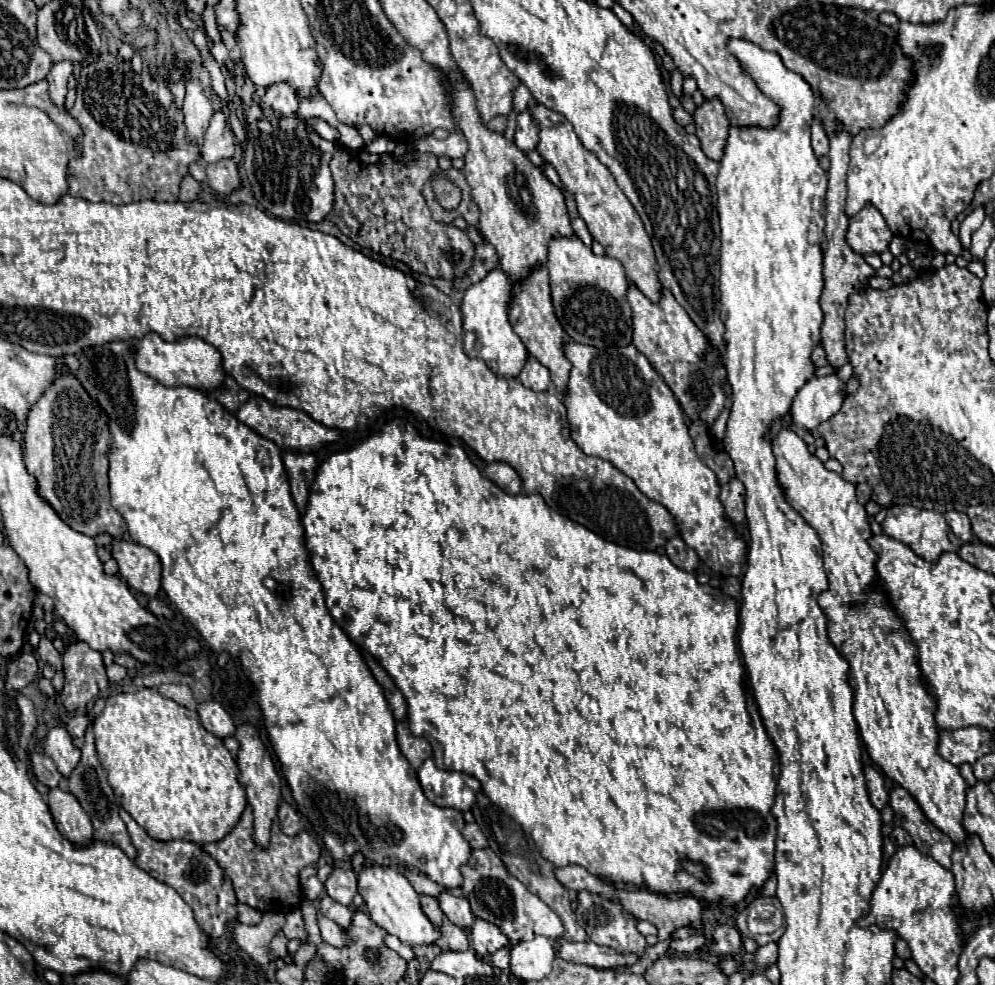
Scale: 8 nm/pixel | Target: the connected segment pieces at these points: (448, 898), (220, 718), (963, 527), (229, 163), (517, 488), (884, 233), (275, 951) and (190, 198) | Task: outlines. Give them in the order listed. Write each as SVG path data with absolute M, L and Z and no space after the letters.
M444 892L438 898L438 902L440 902L442 912L448 916L448 920L452 920L462 930L470 930L472 928L474 914L470 912L470 902L466 898L456 898L456 896Z
M206 700L198 704L198 716L200 716L200 724L218 738L226 738L234 734L232 718L216 700Z
M948 512L948 514L946 514L946 522L948 522L948 526L952 528L952 532L954 532L960 540L972 542L974 534L972 534L970 520L968 520L966 514L962 514L962 512Z
M232 158L220 160L214 164L204 164L204 172L208 176L208 184L218 194L230 194L240 188L240 174L238 166Z
M490 462L490 464L486 464L484 472L504 492L508 492L508 494L520 494L522 492L522 480L514 472L514 468L510 468L510 464L506 464L506 462Z
M866 204L858 214L854 214L848 222L846 242L858 254L880 254L888 248L892 240L892 232L872 204Z
M274 936L272 942L268 944L268 950L270 950L272 958L282 958L282 956L286 956L286 944L288 944L288 940L286 940L284 936Z
M188 174L182 180L182 184L180 184L180 196L178 196L178 200L180 202L194 202L194 200L198 200L198 194L200 194L200 184Z

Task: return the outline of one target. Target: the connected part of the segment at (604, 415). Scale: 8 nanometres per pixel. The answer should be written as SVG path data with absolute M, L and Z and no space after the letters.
M566 340L564 354L572 364L564 394L566 418L572 440L584 450L584 454L608 460L620 472L630 476L650 500L666 506L678 524L682 540L698 552L704 564L708 564L718 574L740 576L746 544L736 534L736 528L726 520L724 506L718 500L720 486L716 482L714 472L700 462L694 450L680 404L676 402L672 390L666 386L660 374L654 370L654 366L648 362L648 358L640 354L634 346L600 350L590 348L586 344L578 344L574 340Z

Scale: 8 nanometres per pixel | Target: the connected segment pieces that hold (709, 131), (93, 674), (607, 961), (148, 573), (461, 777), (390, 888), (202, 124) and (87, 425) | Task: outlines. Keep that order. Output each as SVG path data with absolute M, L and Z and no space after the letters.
M718 98L704 100L694 110L694 124L696 124L696 136L702 142L702 150L708 158L720 160L724 146L726 146L726 132L728 132L728 118L724 114L724 106Z
M76 642L64 648L62 664L66 682L60 700L70 712L86 712L88 704L108 688L102 654L86 642Z
M558 938L556 956L562 956L562 960L570 960L574 964L586 964L596 968L614 968L624 964L634 964L640 956L638 954L616 954L612 948L598 946L590 940L584 942L572 942L566 938Z
M114 540L112 556L120 566L122 578L126 578L132 588L144 592L146 596L156 597L162 580L162 564L150 548L136 542Z
M432 758L422 764L422 768L418 770L418 778L430 802L434 802L436 806L450 806L462 812L474 806L476 794L480 792L480 782L474 776L438 770Z
M384 866L362 868L360 874L358 874L358 892L362 894L362 898L366 902L370 918L380 928L384 928L388 934L398 936L402 944L408 944L408 946L432 946L438 940L440 932L428 920L428 916L422 912L420 896L416 894L416 890L408 882L408 878L404 874L400 874L398 870L384 868Z
M190 78L186 84L186 100L184 100L184 122L186 122L186 134L188 138L200 148L210 116L214 114L212 100L206 98L200 82L196 78Z
M58 366L56 378L26 416L24 454L28 472L38 478L40 496L54 506L70 528L86 536L108 532L114 538L122 538L128 528L120 512L110 504L108 490L108 424L108 414L78 384L78 378L66 366Z

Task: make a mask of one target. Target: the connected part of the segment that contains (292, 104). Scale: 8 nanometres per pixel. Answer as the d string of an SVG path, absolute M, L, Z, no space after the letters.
M274 84L260 98L260 106L270 108L276 116L292 116L298 110L298 104L300 100L288 84Z

